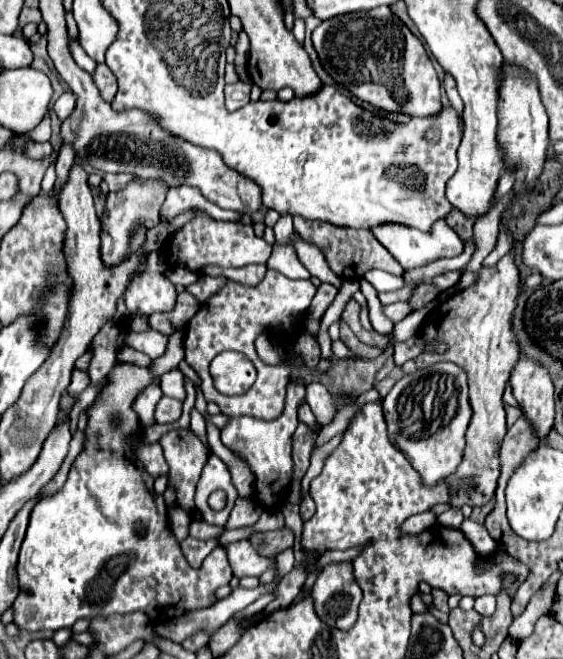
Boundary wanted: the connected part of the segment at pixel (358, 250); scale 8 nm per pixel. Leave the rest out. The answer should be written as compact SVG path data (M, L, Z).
M300 215L294 217L294 229L298 235L314 245L320 247L324 253L330 269L344 279L361 279L370 269L382 269L394 275L402 275L404 269L394 261L394 257L378 243L378 239L370 231L352 231L352 229L340 229L330 223L308 223L308 219L300 219Z

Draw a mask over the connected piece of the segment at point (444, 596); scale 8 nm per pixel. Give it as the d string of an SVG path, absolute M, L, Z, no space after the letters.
M432 589L432 597L434 597L434 607L448 613L448 593L442 589Z

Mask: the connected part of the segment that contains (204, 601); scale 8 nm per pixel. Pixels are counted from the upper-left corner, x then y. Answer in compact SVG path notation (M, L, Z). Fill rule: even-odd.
M122 363L108 373L106 385L94 403L88 405L86 439L80 455L70 469L66 485L56 495L38 501L30 515L28 531L18 559L20 593L14 601L14 623L20 629L58 631L72 627L78 619L108 617L116 613L128 615L134 611L145 613L151 623L166 623L170 619L216 603L216 589L230 583L232 571L238 579L248 575L260 577L268 569L276 571L276 561L256 553L256 549L246 539L228 543L226 551L224 547L218 546L216 551L206 557L200 569L190 567L190 563L184 559L180 545L168 527L166 505L162 503L162 497L154 493L152 477L148 477L144 465L130 451L130 442L138 441L142 435L140 419L134 413L132 403L156 379L158 377L152 373L152 369Z

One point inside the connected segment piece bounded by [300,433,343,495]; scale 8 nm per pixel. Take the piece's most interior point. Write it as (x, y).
(319, 454)

